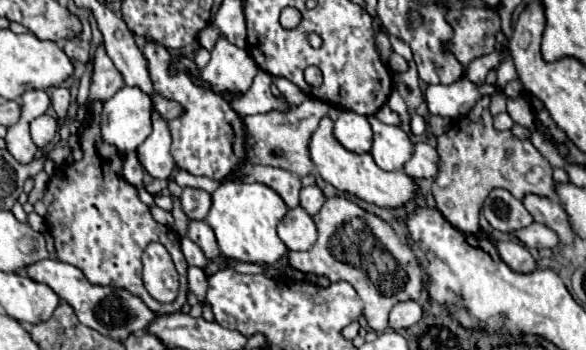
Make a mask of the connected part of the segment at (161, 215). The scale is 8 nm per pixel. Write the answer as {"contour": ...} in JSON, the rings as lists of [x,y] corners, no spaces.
{"contour":[[[158,206],[150,207],[153,218],[160,224],[167,225],[171,227],[174,223],[174,218],[172,214]]]}

